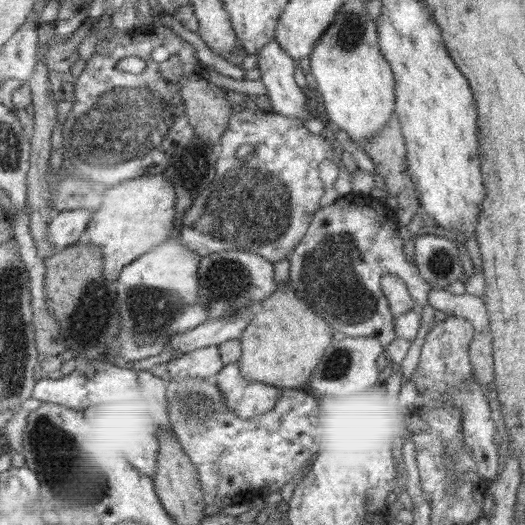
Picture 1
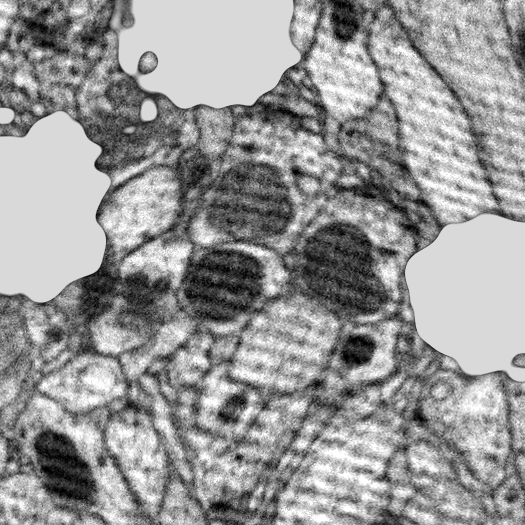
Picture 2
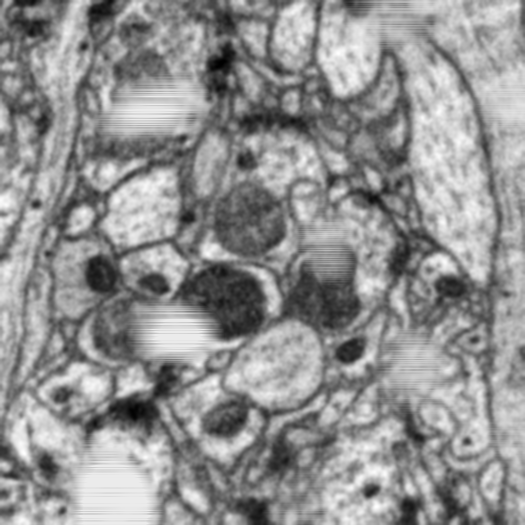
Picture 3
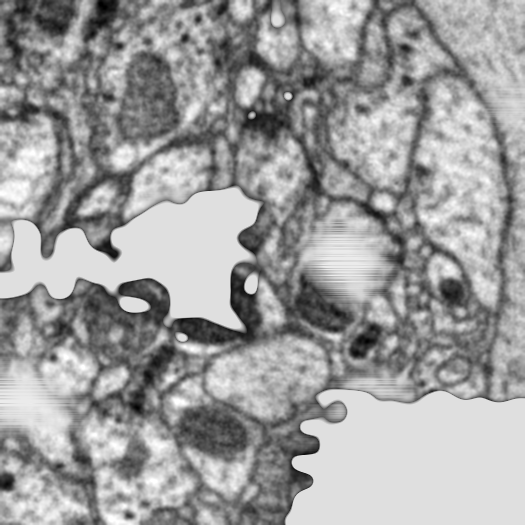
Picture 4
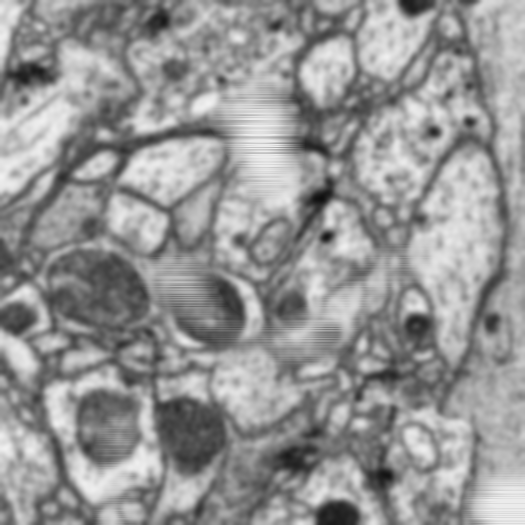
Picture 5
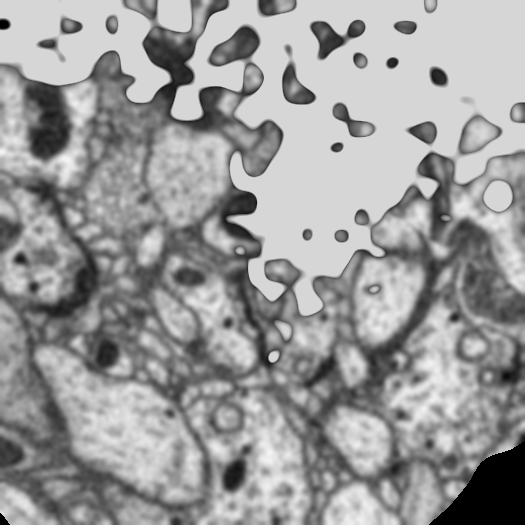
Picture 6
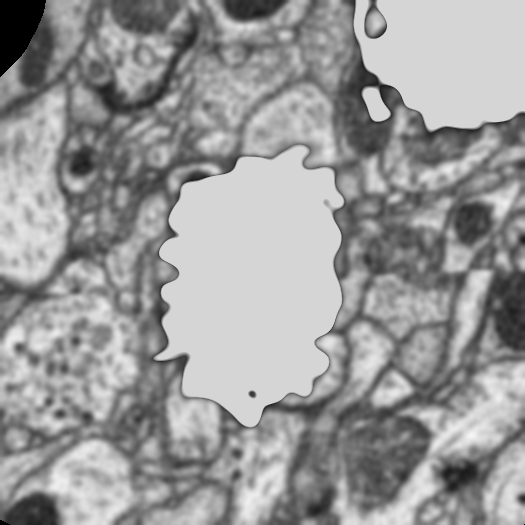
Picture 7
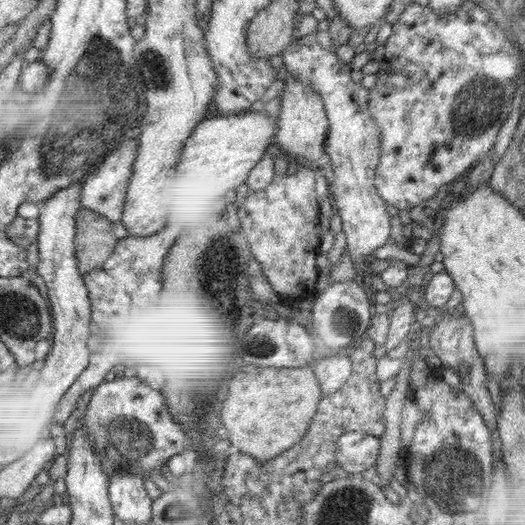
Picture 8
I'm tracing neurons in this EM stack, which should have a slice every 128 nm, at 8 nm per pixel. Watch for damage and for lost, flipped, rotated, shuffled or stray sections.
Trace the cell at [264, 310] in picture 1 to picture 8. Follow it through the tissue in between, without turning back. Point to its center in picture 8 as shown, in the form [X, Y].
[273, 404]

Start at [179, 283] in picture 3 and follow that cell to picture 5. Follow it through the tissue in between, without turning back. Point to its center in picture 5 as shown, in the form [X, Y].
[139, 224]

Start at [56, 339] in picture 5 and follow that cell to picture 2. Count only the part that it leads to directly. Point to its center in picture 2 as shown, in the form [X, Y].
[175, 333]

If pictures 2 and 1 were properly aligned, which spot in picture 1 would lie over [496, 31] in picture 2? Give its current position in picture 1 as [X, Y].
[520, 18]

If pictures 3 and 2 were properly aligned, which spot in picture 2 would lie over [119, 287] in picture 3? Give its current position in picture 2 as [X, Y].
[119, 277]

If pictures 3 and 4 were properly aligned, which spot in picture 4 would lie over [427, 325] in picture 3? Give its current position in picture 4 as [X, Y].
[428, 329]

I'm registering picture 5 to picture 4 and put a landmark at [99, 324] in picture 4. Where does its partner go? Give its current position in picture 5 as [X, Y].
[67, 286]

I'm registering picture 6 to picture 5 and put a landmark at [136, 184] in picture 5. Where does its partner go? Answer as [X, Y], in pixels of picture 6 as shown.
[402, 243]

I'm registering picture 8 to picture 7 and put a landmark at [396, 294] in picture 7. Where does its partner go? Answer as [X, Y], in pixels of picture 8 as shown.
[140, 285]

